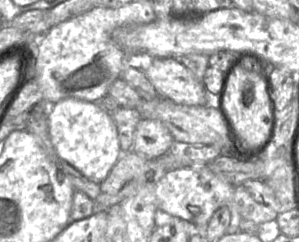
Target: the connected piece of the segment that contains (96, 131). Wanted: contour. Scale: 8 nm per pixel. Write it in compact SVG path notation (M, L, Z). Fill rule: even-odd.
M68 97L49 106L47 119L50 139L58 157L87 179L101 184L122 154L111 113L97 102Z

